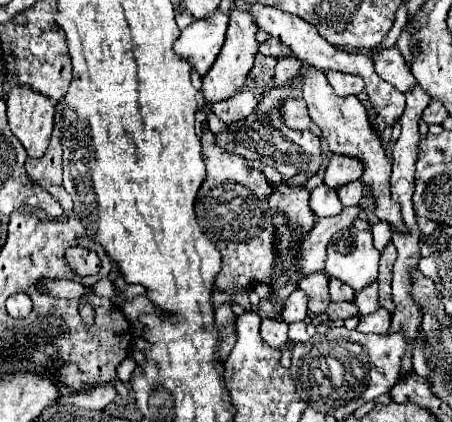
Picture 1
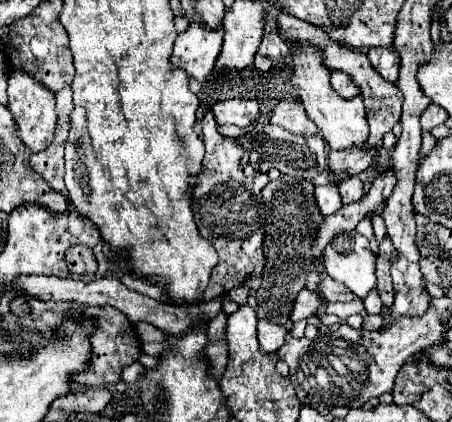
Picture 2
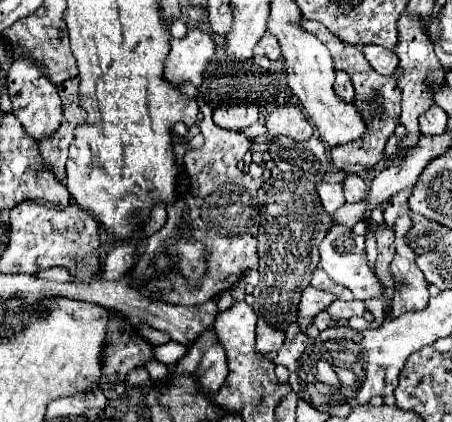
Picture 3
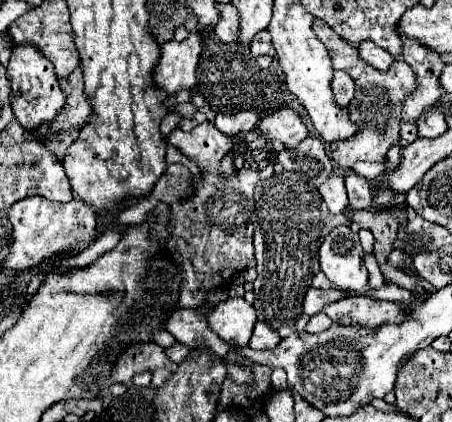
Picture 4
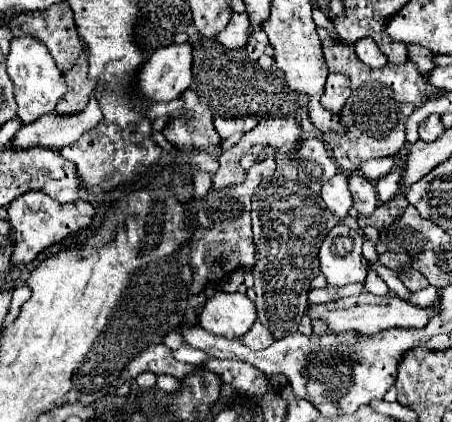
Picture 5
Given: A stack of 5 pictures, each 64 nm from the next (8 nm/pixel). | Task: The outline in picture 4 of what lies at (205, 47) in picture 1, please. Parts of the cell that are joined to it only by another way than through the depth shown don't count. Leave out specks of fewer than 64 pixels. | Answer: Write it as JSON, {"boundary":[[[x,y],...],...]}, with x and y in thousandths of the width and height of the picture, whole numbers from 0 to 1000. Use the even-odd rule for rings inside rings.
{"boundary":[[[420,81],[407,100],[358,104],[354,142],[341,156],[341,204],[372,227],[434,204],[434,152],[447,123],[447,90]]]}

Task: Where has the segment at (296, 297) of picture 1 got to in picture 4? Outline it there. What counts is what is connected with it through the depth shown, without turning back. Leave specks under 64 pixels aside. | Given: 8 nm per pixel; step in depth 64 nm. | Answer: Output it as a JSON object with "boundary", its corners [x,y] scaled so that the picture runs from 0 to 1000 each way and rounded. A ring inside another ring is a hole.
{"boundary":[[[681,682],[677,701],[673,701],[673,744],[695,749],[704,744],[721,720],[761,706],[765,692],[752,687],[704,687],[704,682]]]}

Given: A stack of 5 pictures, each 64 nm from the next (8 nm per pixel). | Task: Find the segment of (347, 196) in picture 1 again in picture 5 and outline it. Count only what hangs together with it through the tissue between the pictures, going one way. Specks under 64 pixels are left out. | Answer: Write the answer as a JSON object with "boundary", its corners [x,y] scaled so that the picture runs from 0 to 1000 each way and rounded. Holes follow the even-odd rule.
{"boundary":[[[774,412],[774,455],[783,469],[783,493],[792,512],[819,512],[832,488],[836,488],[836,460],[832,460],[832,436],[801,412]]]}

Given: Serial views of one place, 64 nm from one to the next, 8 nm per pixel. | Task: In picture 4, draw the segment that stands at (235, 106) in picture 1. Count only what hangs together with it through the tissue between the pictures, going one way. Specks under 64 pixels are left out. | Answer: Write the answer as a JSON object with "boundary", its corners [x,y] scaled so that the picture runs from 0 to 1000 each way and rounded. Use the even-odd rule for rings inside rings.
{"boundary":[[[518,256],[518,265],[478,265],[473,294],[496,318],[527,318],[527,313],[553,313],[566,303],[566,294],[580,280],[566,270],[566,261],[549,265],[549,256]]]}

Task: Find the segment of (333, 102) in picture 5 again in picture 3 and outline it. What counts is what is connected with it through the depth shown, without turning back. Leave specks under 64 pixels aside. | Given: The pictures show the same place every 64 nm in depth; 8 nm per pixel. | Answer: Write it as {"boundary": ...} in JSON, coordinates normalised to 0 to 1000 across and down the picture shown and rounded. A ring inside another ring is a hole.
{"boundary":[[[743,171],[739,218],[743,218],[743,227],[752,227],[752,237],[783,242],[783,209],[779,209],[779,194],[770,190],[765,171]]]}

